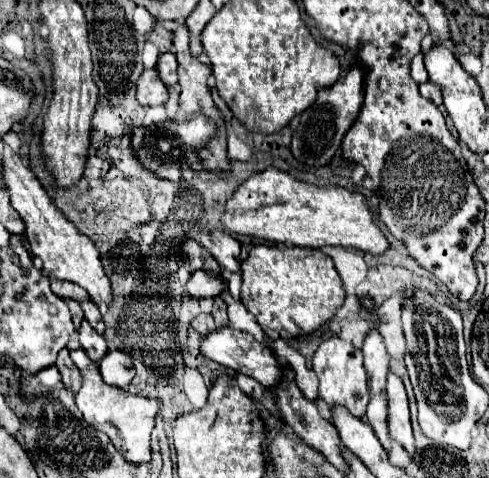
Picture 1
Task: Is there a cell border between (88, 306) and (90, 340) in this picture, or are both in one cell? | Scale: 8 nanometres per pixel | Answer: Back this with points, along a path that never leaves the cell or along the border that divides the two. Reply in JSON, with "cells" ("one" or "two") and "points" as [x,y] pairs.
{"cells":"two","points":[[84,321],[89,322],[89,324],[97,332],[99,332],[99,334],[105,335]]}

